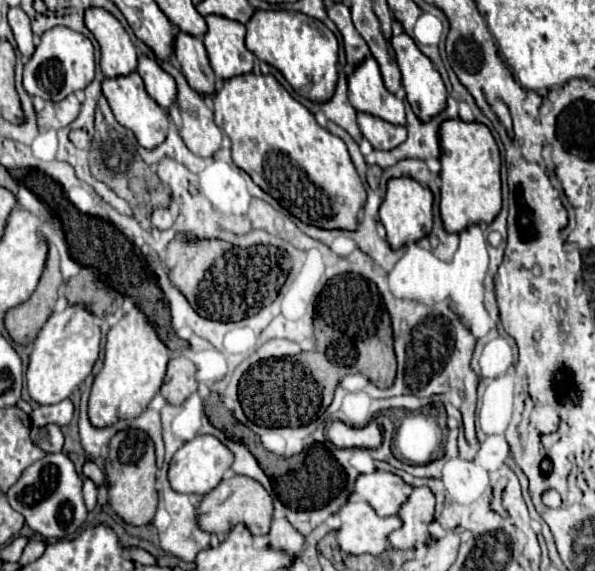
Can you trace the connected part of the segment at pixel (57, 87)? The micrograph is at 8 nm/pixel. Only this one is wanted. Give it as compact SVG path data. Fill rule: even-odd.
M58 25L58 29L50 29L40 37L34 55L24 61L22 75L22 85L28 95L42 97L44 101L60 101L76 89L84 89L94 79L94 47L82 33Z

